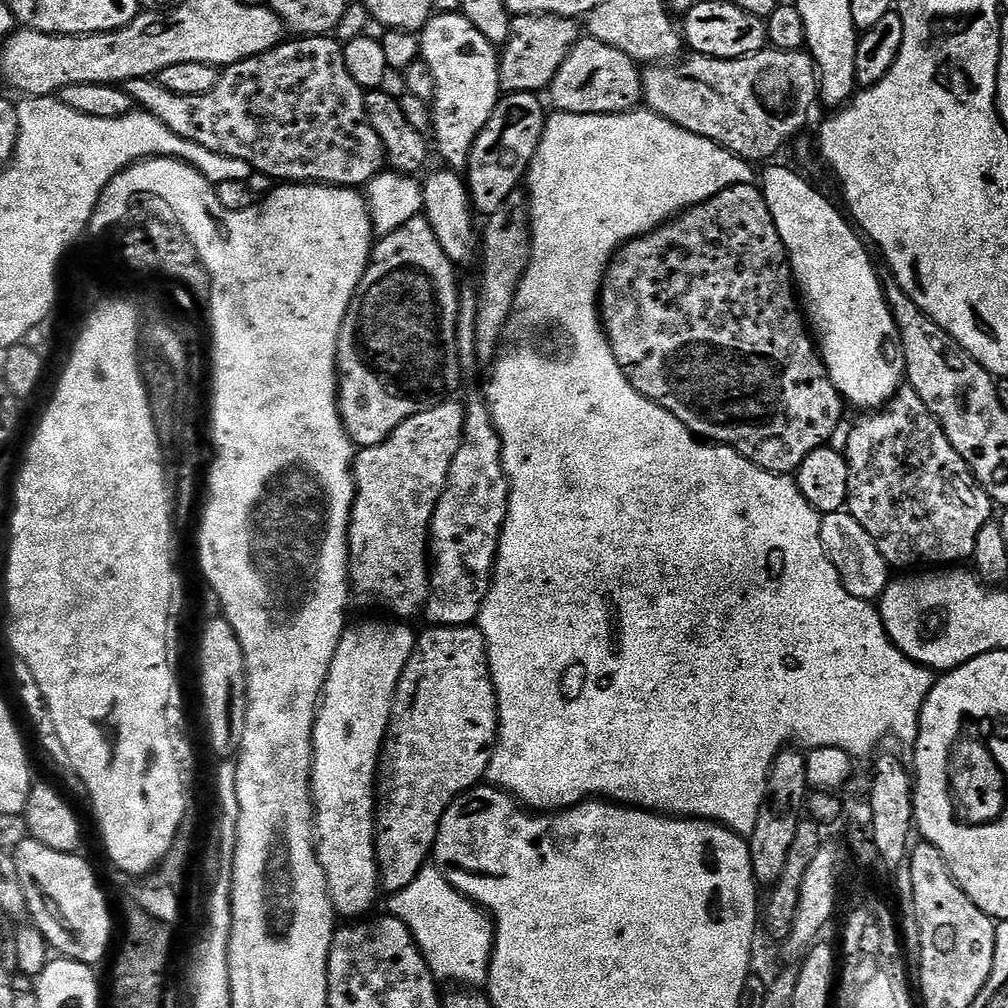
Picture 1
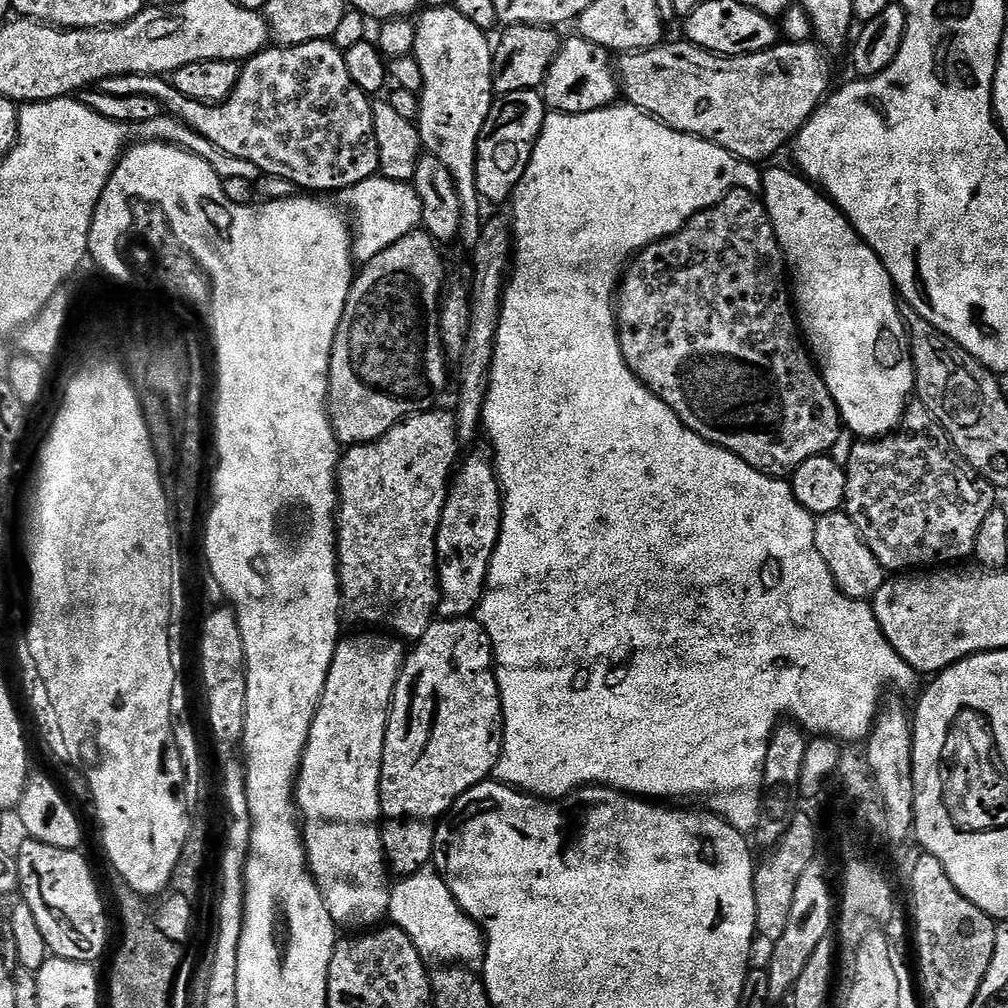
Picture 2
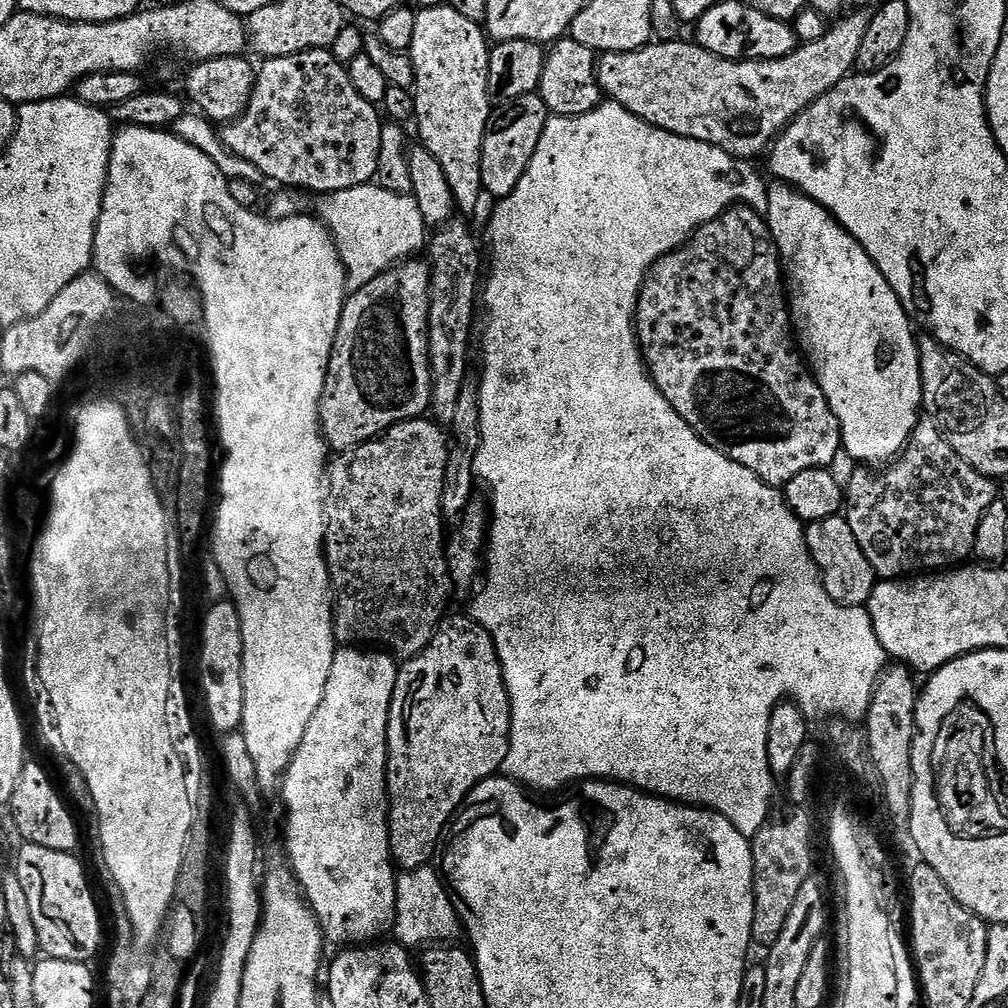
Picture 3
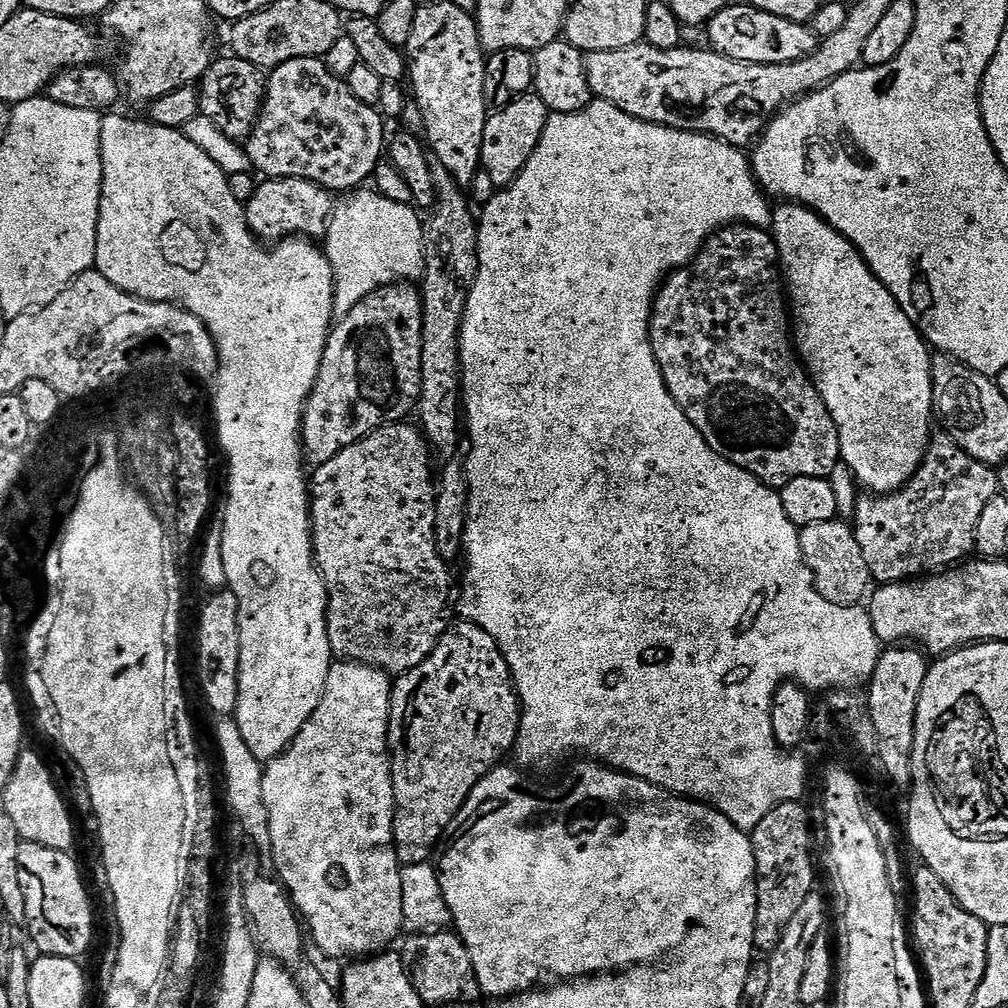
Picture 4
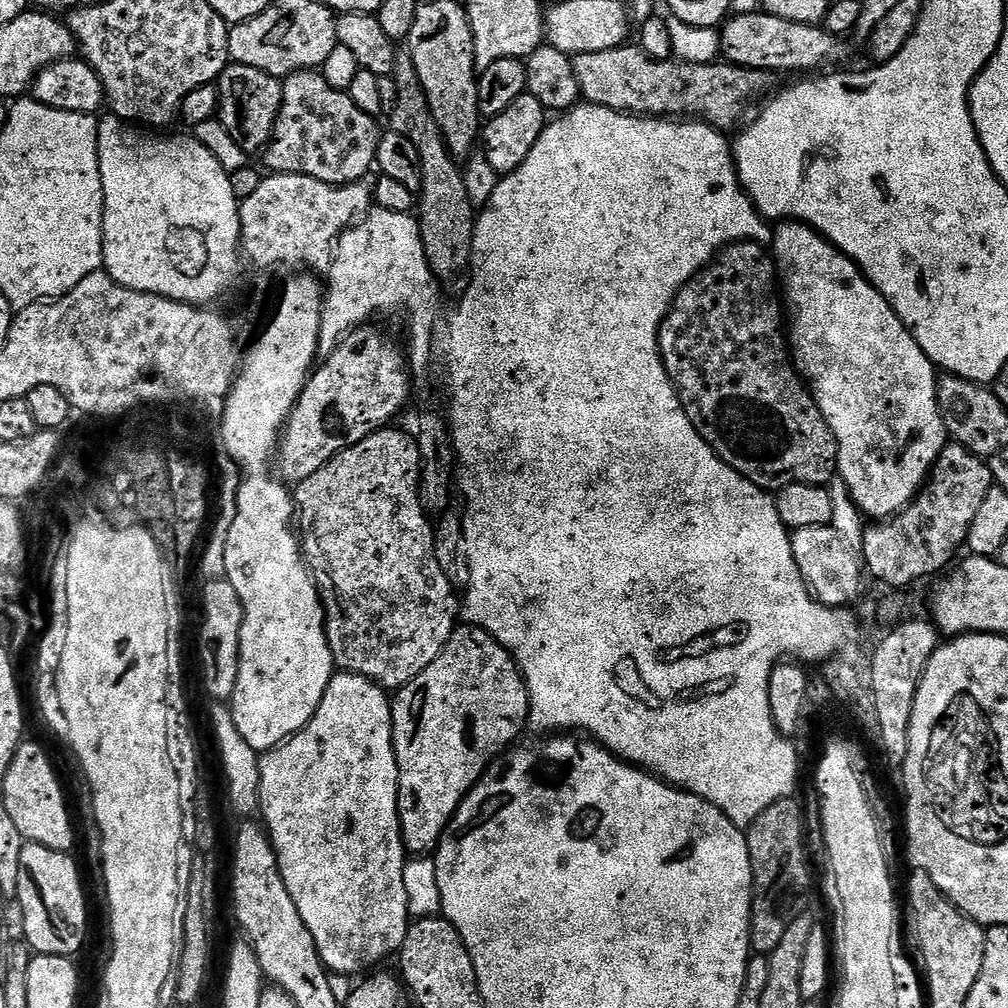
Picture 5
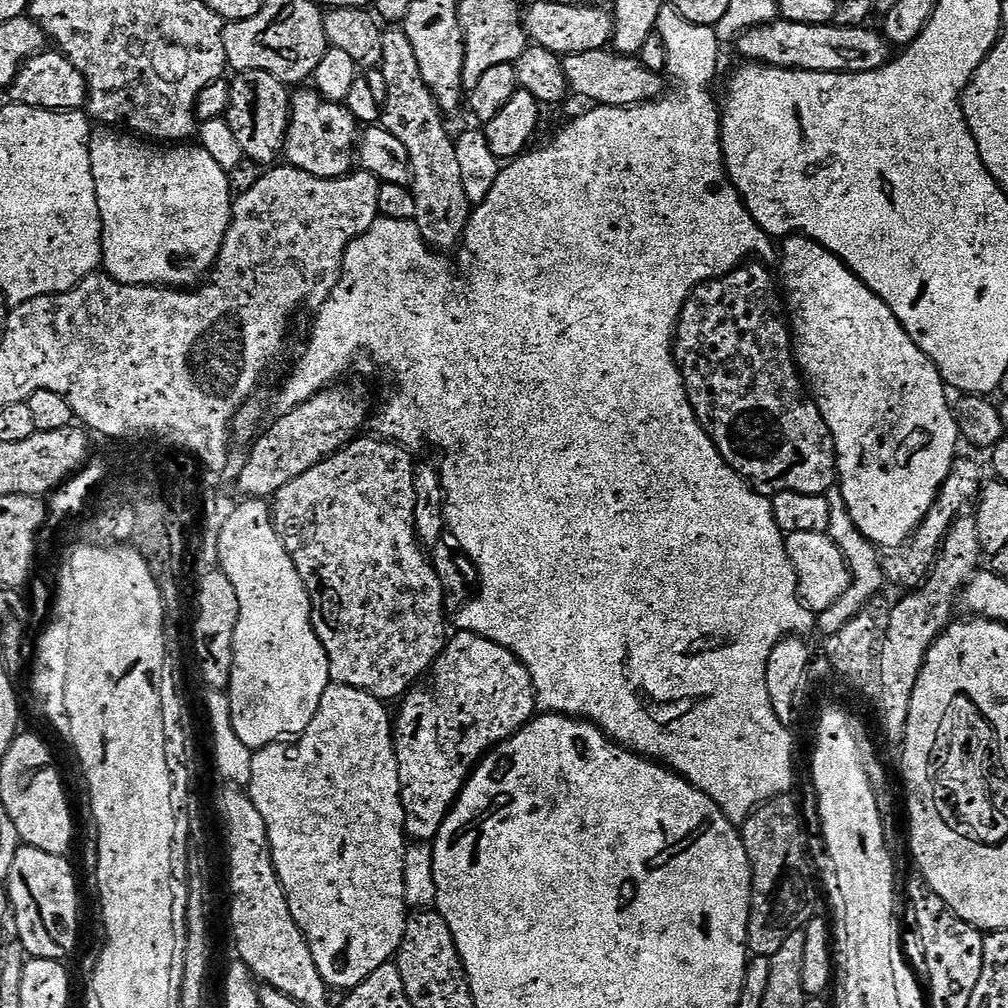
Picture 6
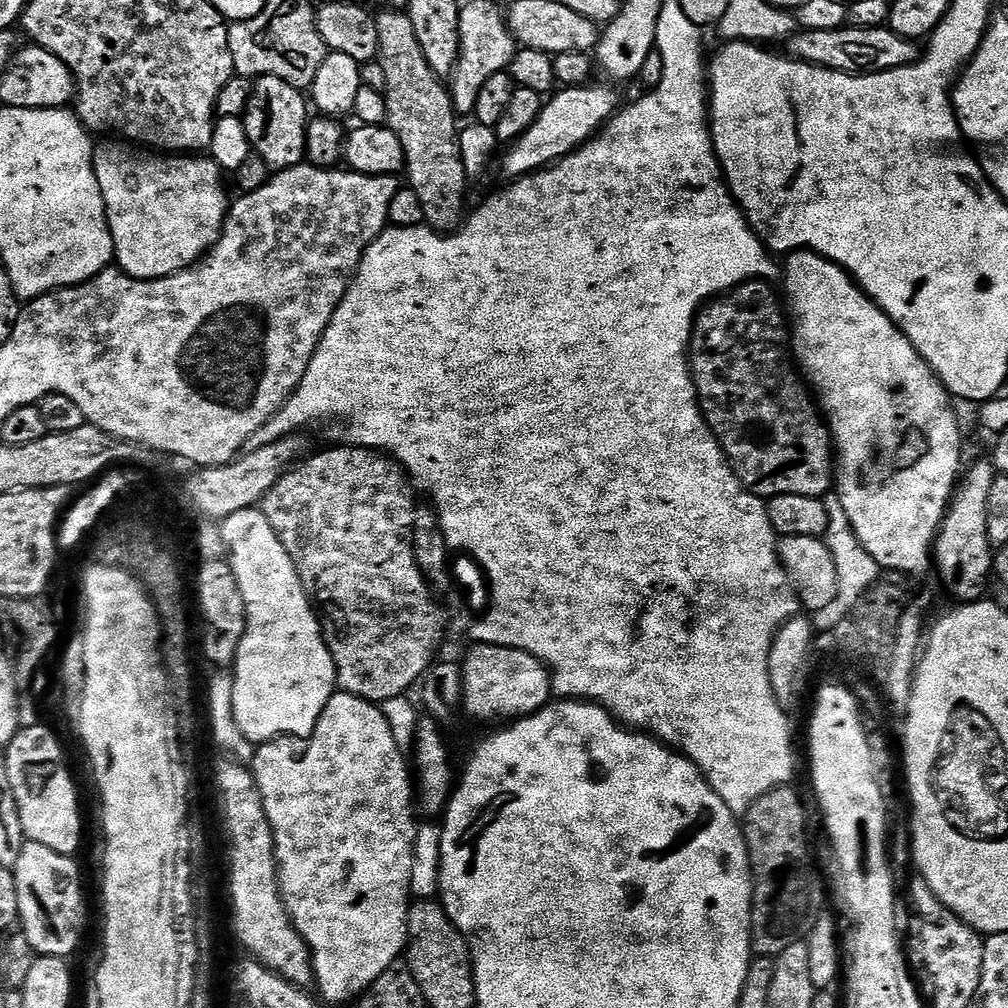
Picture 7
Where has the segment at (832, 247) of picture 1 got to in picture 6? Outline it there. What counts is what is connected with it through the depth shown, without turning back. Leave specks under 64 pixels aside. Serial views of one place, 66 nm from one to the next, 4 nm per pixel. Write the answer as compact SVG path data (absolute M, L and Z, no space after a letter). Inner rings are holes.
M797 234L789 236L783 241L784 261L780 264L780 272L784 275L782 280L782 292L786 297L786 308L790 313L790 331L794 345L794 355L799 371L810 389L810 395L816 401L818 410L826 422L826 426L832 432L832 442L836 446L836 474L838 477L838 494L843 498L848 508L849 516L853 524L865 536L869 543L877 549L896 550L901 547L915 533L917 526L924 520L936 501L940 487L944 485L944 479L950 474L952 465L957 459L956 443L961 443L960 425L957 413L948 405L949 389L940 377L940 371L936 369L932 359L906 334L904 327L898 322L898 318L892 315L892 311L876 294L861 282L850 269L847 268L832 252L827 252L817 240L809 236Z

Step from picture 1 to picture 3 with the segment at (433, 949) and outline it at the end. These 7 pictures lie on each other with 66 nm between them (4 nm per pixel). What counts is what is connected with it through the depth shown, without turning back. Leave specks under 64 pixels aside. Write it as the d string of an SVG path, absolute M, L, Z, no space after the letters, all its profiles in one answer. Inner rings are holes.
M425 866L404 870L396 878L396 922L394 932L405 945L424 944L433 942L448 942L452 935L462 928L462 920L458 915L457 905L446 887L439 871L435 867Z

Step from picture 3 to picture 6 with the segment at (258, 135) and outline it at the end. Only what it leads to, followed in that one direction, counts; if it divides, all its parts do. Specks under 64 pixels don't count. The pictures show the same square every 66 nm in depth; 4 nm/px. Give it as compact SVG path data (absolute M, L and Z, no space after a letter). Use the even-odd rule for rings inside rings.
M312 86L297 87L291 97L292 113L284 143L287 163L306 174L314 174L314 178L337 180L349 175L358 164L362 125L350 112L347 103L328 100Z

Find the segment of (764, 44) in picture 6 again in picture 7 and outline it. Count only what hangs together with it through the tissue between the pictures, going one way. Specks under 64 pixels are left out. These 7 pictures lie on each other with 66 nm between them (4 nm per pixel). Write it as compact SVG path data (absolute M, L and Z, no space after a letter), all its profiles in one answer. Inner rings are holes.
M850 28L834 30L798 31L790 40L791 55L806 64L817 64L835 72L848 72L852 76L869 76L886 70L901 68L919 60L922 52L917 41L894 34L891 28Z

